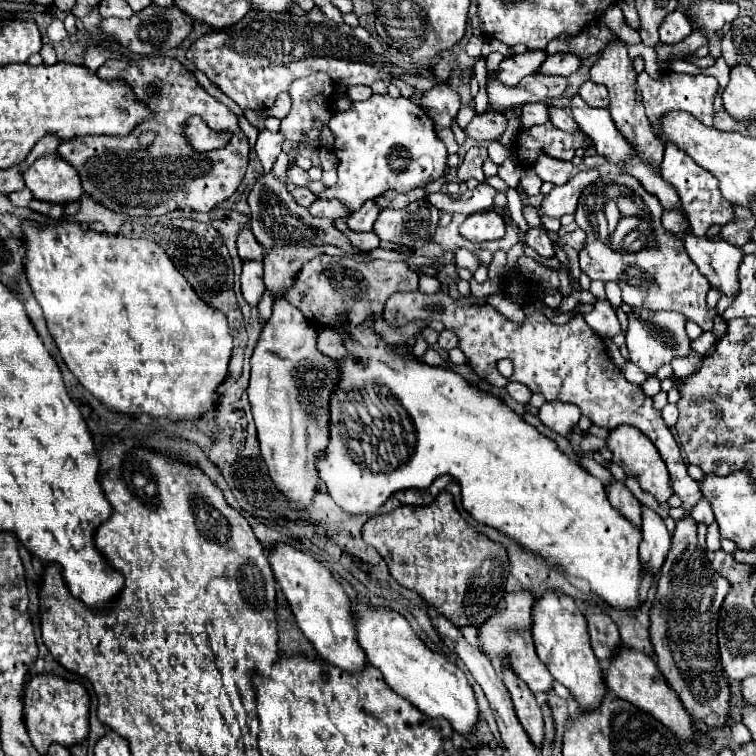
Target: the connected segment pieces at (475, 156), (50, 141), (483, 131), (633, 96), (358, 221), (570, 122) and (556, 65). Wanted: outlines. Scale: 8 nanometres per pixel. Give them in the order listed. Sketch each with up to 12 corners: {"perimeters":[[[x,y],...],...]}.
{"perimeters":[[[471,148],[465,154],[459,170],[459,180],[469,178],[483,182],[481,166],[487,150]],[[53,134],[41,138],[33,146],[21,170],[43,154],[55,154],[61,140]],[[485,112],[469,122],[465,134],[479,142],[501,138],[503,112]],[[615,38],[589,74],[607,86],[615,126],[659,168],[665,144],[645,116],[627,44]],[[367,200],[347,220],[351,230],[373,230],[381,210]],[[549,106],[549,120],[557,128],[573,132],[579,128],[569,114]],[[553,54],[543,62],[541,74],[569,76],[583,58],[575,54]]]}

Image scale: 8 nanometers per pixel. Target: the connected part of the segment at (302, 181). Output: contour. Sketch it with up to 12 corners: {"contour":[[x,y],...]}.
{"contour":[[299,166],[287,170],[287,176],[297,186],[309,186],[309,174]]}

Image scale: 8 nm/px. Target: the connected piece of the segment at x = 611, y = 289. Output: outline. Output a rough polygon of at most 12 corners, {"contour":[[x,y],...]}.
{"contour":[[615,282],[605,284],[607,300],[621,306],[621,290]]}

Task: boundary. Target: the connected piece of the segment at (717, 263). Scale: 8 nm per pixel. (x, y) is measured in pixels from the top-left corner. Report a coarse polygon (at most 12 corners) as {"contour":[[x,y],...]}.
{"contour":[[697,236],[683,244],[713,288],[739,294],[741,250],[725,240]]}

